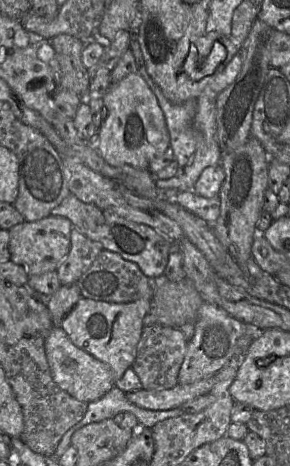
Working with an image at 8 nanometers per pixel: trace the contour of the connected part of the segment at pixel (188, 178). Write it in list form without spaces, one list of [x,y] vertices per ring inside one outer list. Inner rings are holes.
[[[129,29],[128,31],[130,33],[128,48],[134,56],[137,66],[137,73],[140,74],[146,81],[163,111],[166,127],[170,136],[170,149],[173,151],[174,160],[178,164],[177,172],[173,177],[169,179],[155,178],[156,186],[160,189],[176,189],[178,191],[193,190],[196,181],[206,167],[220,164],[222,151],[217,141],[217,129],[214,139],[205,139],[204,135],[193,125],[193,118],[197,108],[196,99],[188,100],[182,104],[176,104],[164,96],[159,86],[155,84],[147,73],[145,62],[137,40],[138,29]]]

